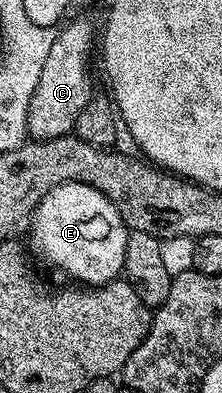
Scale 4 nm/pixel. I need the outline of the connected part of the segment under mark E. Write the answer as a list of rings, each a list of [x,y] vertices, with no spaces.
[[[63,183],[63,195],[50,191],[39,203],[29,220],[31,227],[30,250],[40,255],[51,267],[64,271],[68,280],[79,285],[102,287],[112,279],[120,278],[125,253],[123,245],[127,226],[115,211],[103,211],[103,195],[87,195],[89,185]]]

